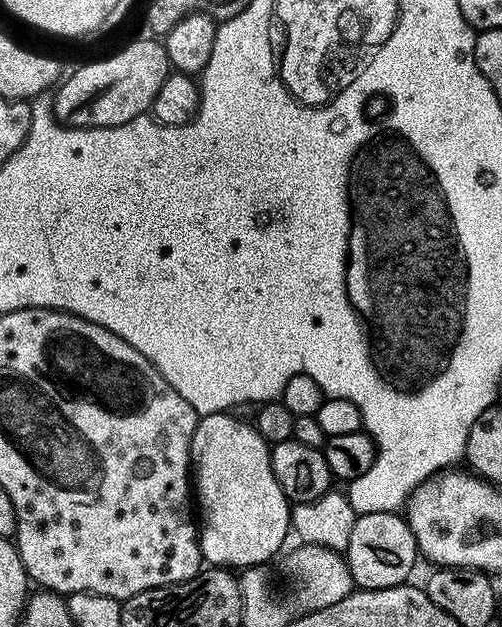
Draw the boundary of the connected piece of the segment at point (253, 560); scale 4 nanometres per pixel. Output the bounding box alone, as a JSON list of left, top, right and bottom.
[191,415,292,571]

